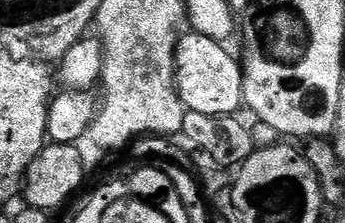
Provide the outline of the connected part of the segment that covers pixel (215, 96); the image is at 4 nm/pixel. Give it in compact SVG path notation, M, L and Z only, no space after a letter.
M194 31L187 34L180 38L181 54L175 66L175 83L179 86L183 106L193 113L235 115L238 107L244 106L243 69L238 58L234 58L220 40Z

